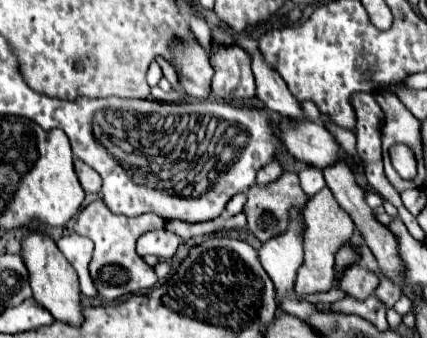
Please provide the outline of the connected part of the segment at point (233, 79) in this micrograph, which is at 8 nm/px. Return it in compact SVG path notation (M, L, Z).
M243 47L219 49L213 61L213 81L211 97L215 99L253 99L255 97L255 79L251 71L251 55Z

